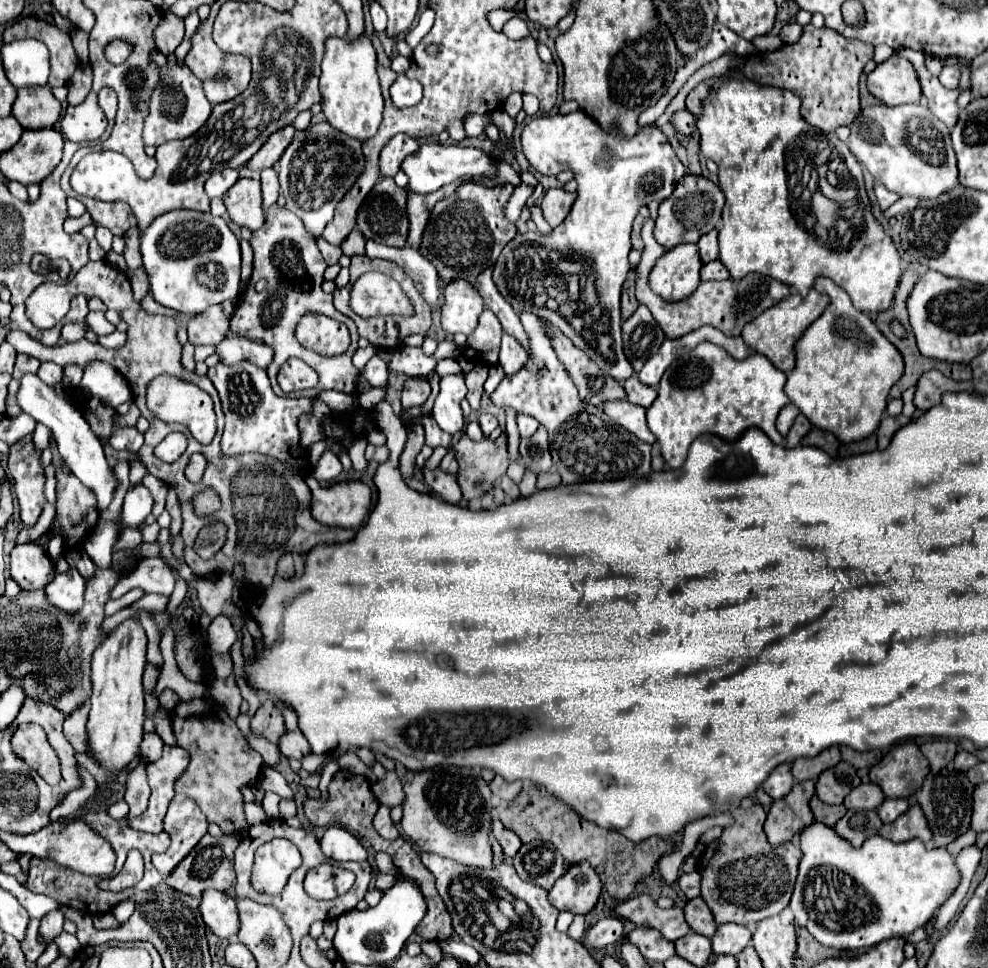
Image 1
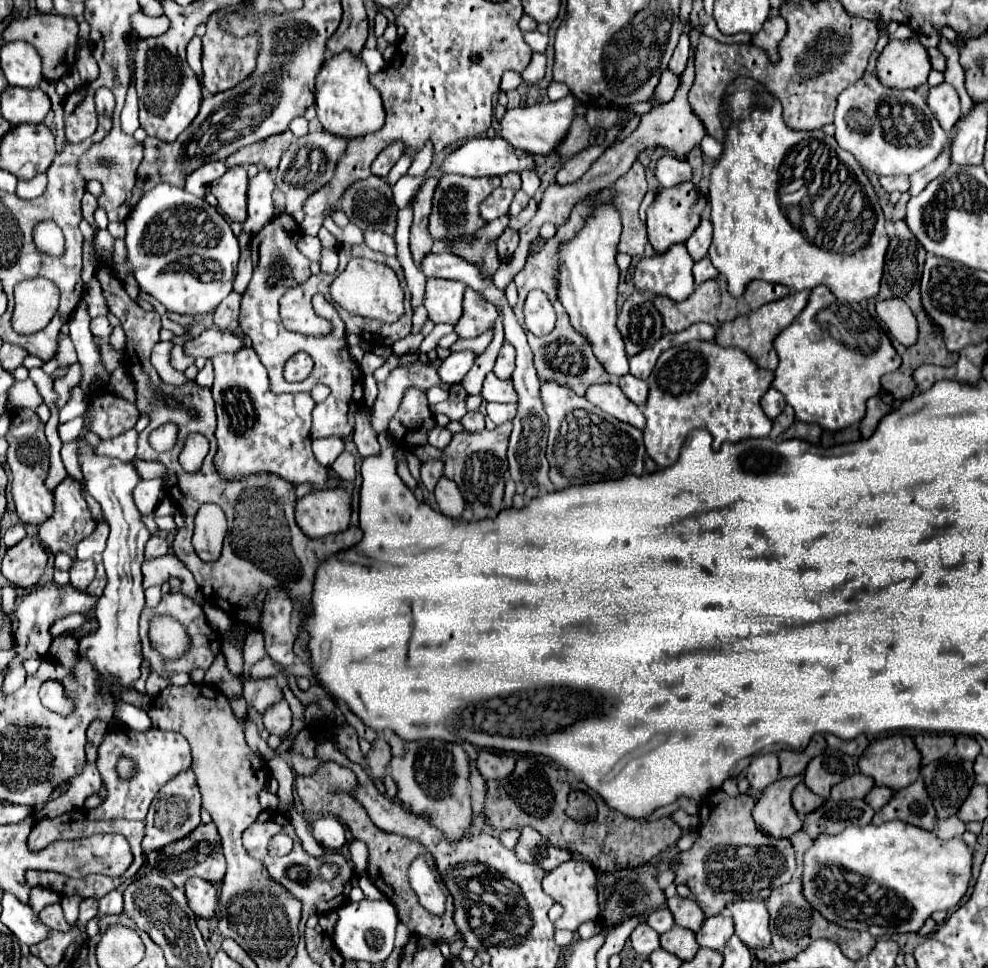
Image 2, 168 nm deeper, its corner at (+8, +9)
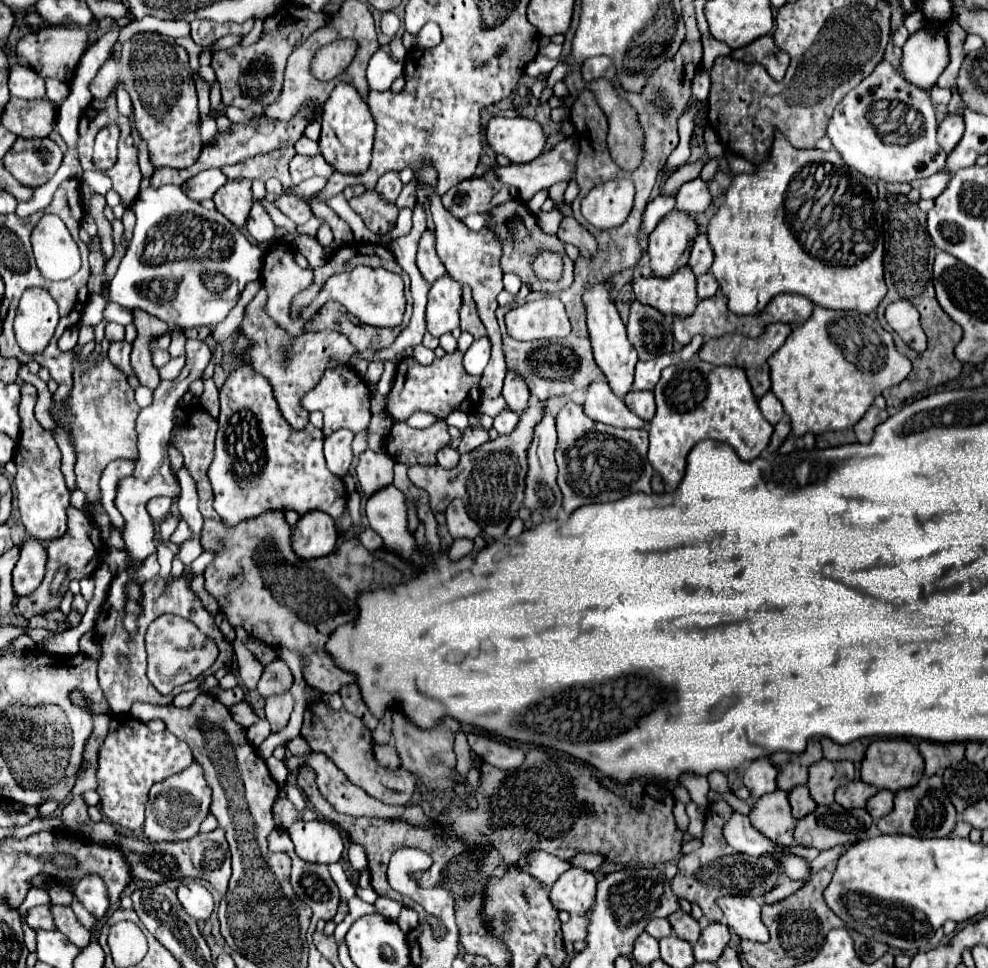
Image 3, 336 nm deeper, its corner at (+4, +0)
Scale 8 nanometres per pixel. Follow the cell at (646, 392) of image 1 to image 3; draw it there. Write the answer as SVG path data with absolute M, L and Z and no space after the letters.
M629 391L625 395L625 405L643 421L651 421L655 415L655 397L653 391Z

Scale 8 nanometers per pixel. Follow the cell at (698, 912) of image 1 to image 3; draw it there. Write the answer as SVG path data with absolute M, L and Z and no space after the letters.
M675 911L675 913L671 913L667 919L669 919L669 923L671 923L671 927L673 927L673 931L675 931L675 935L677 935L679 939L689 941L691 945L699 939L701 927L699 927L699 923L697 923L689 913L685 913L685 911Z

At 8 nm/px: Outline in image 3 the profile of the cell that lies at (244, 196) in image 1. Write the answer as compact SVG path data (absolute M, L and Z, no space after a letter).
M231 181L225 183L215 195L213 195L215 207L219 213L223 213L233 225L239 229L247 223L247 215L251 211L253 195L251 195L251 181Z

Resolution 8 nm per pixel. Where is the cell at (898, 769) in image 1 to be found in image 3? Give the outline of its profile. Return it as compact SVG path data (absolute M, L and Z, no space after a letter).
M877 739L871 741L867 751L865 751L865 759L861 763L861 781L875 785L877 789L887 789L887 791L901 791L907 787L913 787L915 783L919 783L919 779L923 777L923 757L919 755L917 747L911 741L905 739Z

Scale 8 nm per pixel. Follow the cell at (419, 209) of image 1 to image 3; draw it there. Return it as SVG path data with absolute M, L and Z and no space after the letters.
M425 231L421 241L419 241L419 253L417 253L417 267L421 271L421 275L425 277L427 283L435 283L439 277L443 277L447 271L441 263L441 259L437 257L435 251L435 235L433 231Z

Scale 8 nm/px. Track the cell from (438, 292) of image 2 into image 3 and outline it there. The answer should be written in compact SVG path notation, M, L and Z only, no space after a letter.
M447 275L437 279L429 289L429 333L441 337L459 327L459 307L461 307L461 285Z

